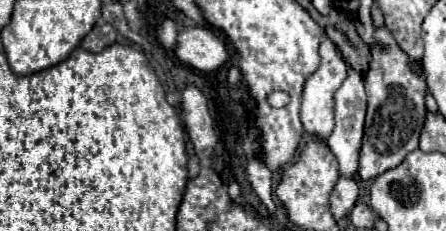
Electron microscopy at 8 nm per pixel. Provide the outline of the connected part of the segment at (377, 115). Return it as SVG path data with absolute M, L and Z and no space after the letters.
M383 26L375 30L375 40L381 48L371 48L373 60L371 70L365 74L365 90L369 96L367 120L365 120L365 138L359 156L359 176L361 180L377 178L379 174L399 166L405 156L419 146L419 132L423 128L425 114L425 94L427 84L425 76L411 72L411 58L395 46L395 38Z

